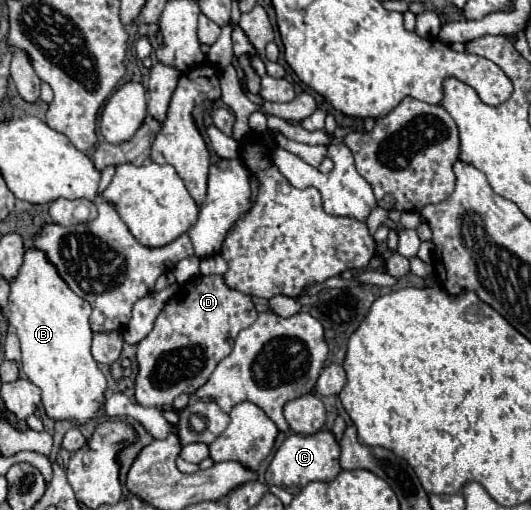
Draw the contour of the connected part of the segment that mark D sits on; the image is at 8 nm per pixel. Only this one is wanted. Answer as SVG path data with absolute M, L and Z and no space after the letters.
M198 275L184 283L164 305L154 329L138 343L138 375L134 385L136 403L142 407L164 407L180 395L196 393L212 375L218 361L230 355L238 331L250 327L258 317L248 295L224 285L220 275Z

